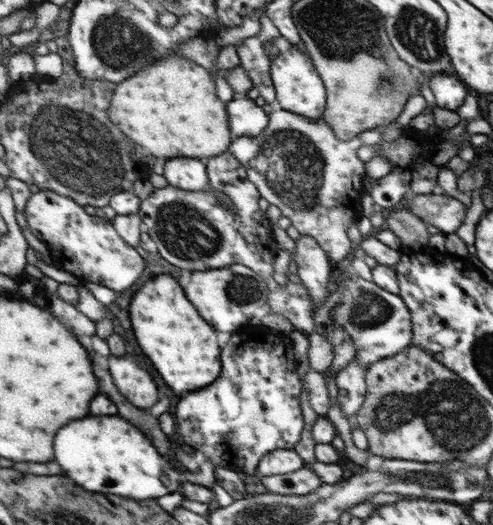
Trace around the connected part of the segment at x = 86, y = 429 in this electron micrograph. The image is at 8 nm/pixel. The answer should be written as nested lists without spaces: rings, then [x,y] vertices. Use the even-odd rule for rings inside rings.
[[[94,416],[66,424],[66,428],[58,432],[58,440],[54,440],[52,462],[60,466],[62,476],[70,476],[74,484],[82,484],[82,488],[90,492],[118,494],[136,500],[156,499],[176,490],[178,484],[186,481],[208,489],[215,482],[213,469],[216,466],[213,462],[202,459],[198,471],[193,474],[176,472],[160,458],[146,436],[118,416]]]

